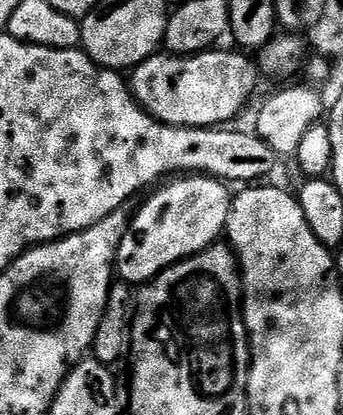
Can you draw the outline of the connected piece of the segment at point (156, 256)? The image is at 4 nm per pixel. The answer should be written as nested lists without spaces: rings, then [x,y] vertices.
[[[184,175],[169,181],[172,182],[161,184],[155,190],[157,193],[133,212],[126,235],[120,240],[114,269],[121,282],[133,287],[143,286],[171,265],[212,248],[228,228],[233,194],[228,193],[223,180],[207,175]]]

